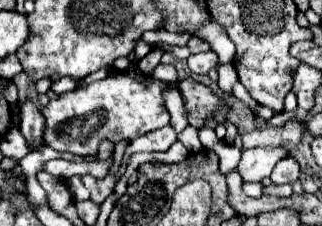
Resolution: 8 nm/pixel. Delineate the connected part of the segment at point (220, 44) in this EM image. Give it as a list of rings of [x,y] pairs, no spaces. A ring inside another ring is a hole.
[[[208,20],[204,32],[200,32],[198,36],[200,36],[202,40],[208,40],[208,42],[210,42],[210,46],[216,50],[216,54],[218,54],[218,58],[220,58],[220,64],[224,64],[224,62],[234,62],[234,58],[236,58],[236,48],[234,48],[234,44],[230,42],[230,38],[224,34],[224,30],[222,30],[216,22]]]

